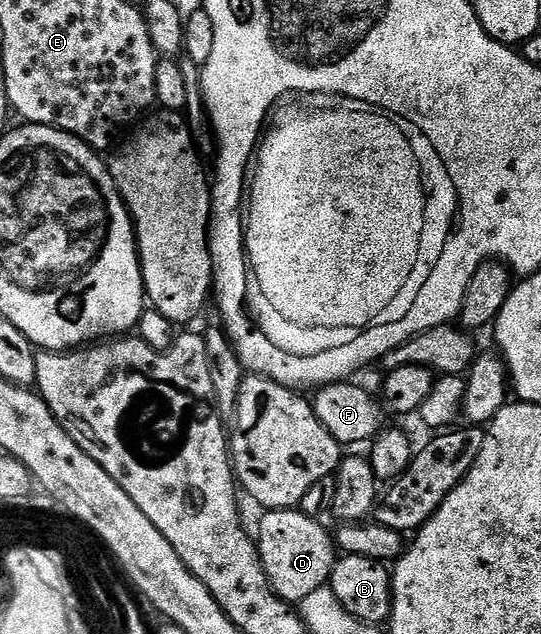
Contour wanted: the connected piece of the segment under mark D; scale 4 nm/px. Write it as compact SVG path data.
M267 510L262 515L257 547L267 577L271 580L271 589L288 602L309 598L313 590L324 587L330 581L337 559L332 533L327 533L316 517L306 516L298 510Z

